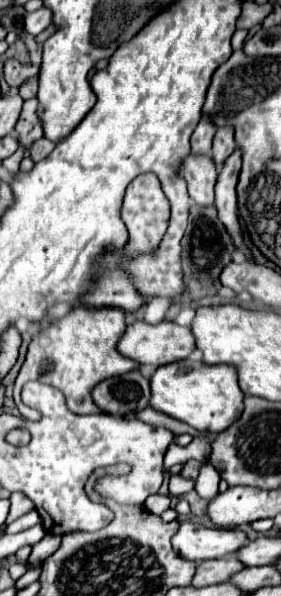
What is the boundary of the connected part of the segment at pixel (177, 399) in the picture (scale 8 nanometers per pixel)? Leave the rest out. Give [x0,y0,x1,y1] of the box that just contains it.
[151,358,243,434]

